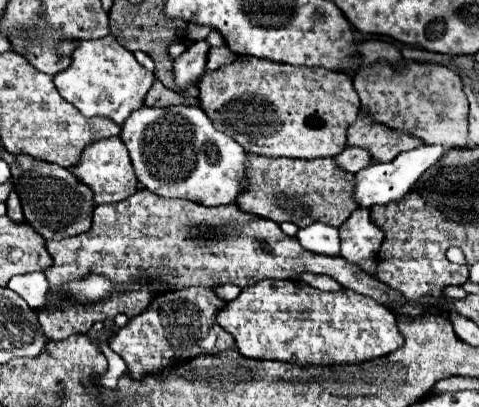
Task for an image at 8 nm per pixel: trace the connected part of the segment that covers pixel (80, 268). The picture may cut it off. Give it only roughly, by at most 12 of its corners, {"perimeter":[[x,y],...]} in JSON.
{"perimeter":[[137,190],[47,242],[55,292],[87,272],[169,290],[327,274],[387,308],[399,292],[307,252],[235,204]]}

